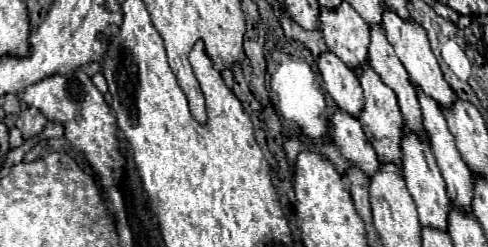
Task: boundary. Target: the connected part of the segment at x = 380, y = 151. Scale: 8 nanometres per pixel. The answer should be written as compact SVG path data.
M366 64L362 66L362 70L358 72L358 80L362 84L364 90L364 110L360 114L360 124L366 132L366 138L372 142L378 158L382 164L396 164L398 168L402 168L402 138L404 138L404 118L402 112L398 108L398 100L394 96L394 92L380 80L380 76Z

